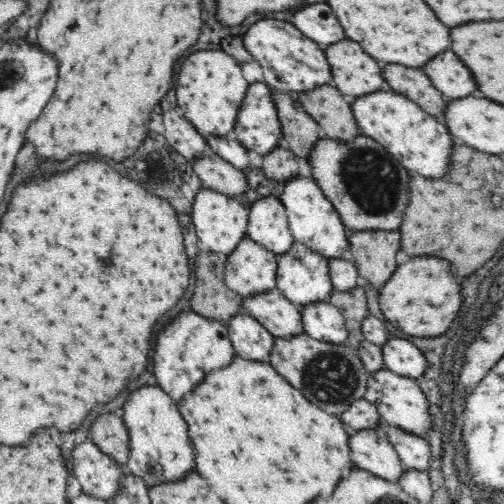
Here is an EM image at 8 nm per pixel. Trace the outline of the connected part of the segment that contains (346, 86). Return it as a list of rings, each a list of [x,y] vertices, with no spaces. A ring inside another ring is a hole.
[[[340,40],[338,44],[322,48],[328,65],[330,65],[330,84],[340,91],[344,100],[352,103],[356,98],[360,98],[360,96],[364,96],[368,92],[376,92],[376,90],[383,89],[384,78],[382,78],[382,72],[378,68],[376,60],[372,60],[356,42]]]

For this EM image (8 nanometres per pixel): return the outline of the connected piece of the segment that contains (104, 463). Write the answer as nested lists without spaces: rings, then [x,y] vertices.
[[[86,440],[72,451],[72,474],[78,478],[82,492],[110,500],[126,470],[106,456],[98,445]]]

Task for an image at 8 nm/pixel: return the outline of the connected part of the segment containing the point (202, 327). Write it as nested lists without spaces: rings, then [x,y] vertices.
[[[178,314],[170,326],[162,326],[154,346],[154,376],[158,386],[174,400],[180,400],[190,388],[204,380],[216,368],[230,364],[234,348],[228,338],[224,321],[198,316],[198,314]]]

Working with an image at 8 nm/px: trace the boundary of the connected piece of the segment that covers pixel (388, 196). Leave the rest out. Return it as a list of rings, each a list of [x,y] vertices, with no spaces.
[[[364,134],[352,141],[324,137],[316,142],[308,156],[311,178],[334,205],[340,221],[354,231],[396,230],[408,206],[410,172],[384,146]]]

